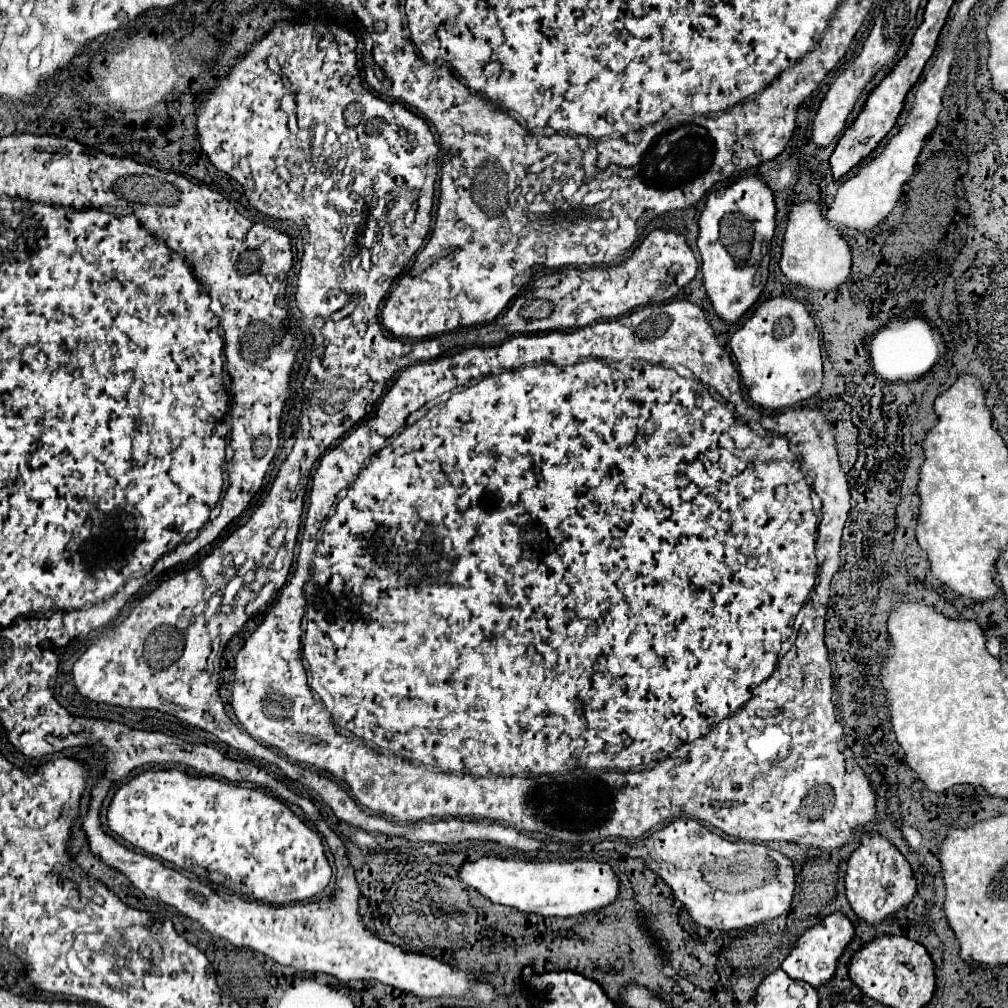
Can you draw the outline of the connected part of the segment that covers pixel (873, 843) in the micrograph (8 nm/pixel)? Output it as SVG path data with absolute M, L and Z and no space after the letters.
M878 834L862 836L862 844L848 858L846 870L846 898L852 910L868 924L882 924L888 916L904 910L916 896L916 878L906 858Z

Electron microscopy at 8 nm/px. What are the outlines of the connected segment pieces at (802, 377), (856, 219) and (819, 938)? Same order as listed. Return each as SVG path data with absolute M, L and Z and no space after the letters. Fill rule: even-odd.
M772 298L760 304L732 336L730 348L736 356L750 400L768 412L780 412L800 404L822 388L820 336L806 306L792 298Z
M932 58L932 66L926 74L926 78L918 84L914 106L906 118L906 124L900 128L896 136L888 140L884 150L874 156L872 162L862 166L858 170L858 176L848 178L844 184L840 184L834 204L828 210L826 218L832 226L840 228L854 228L860 232L870 232L878 224L882 224L888 214L894 210L896 202L902 196L904 182L914 174L918 154L922 152L928 136L938 126L938 114L942 110L942 96L950 80L950 68L954 58Z
M834 912L830 916L826 916L818 926L810 928L808 932L804 932L796 944L796 948L792 950L792 954L782 962L782 970L792 978L792 980L800 980L806 984L812 984L814 988L826 986L838 968L838 962L844 954L844 950L848 948L848 944L856 938L856 930L854 924L840 912Z

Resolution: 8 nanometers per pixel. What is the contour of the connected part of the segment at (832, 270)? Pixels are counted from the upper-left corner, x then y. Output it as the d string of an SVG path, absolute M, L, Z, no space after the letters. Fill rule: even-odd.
M802 202L792 206L788 214L788 226L782 242L780 270L784 276L798 286L812 290L838 290L852 276L852 254L844 238L832 228L820 214L818 204Z

